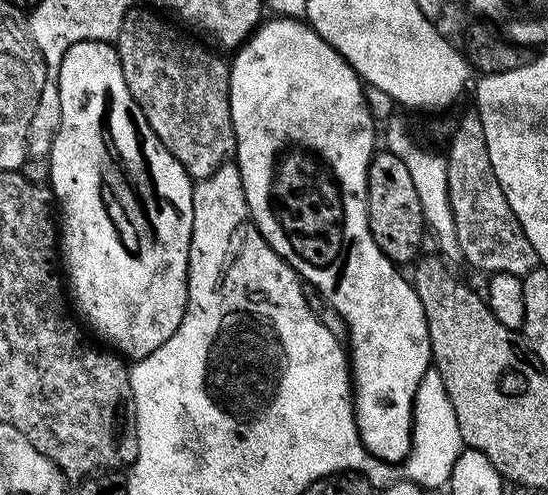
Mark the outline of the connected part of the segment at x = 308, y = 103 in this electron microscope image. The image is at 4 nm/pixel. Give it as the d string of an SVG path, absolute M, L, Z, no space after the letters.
M273 17L273 20L262 22L257 30L237 48L231 59L229 68L229 100L231 101L231 121L233 122L233 138L235 140L235 162L241 180L243 193L249 206L249 216L257 232L265 238L267 245L279 253L290 263L293 270L301 276L310 288L314 287L335 310L341 314L345 327L349 330L347 339L347 359L351 364L351 382L355 392L356 419L362 444L370 454L384 463L392 465L404 461L412 449L413 408L416 391L419 390L423 377L431 370L431 345L427 333L427 317L423 313L423 305L415 293L412 282L400 275L398 264L393 263L379 245L375 245L375 237L371 237L369 228L369 161L375 154L373 147L373 126L375 120L369 113L369 105L365 102L366 88L355 69L336 51L319 33L312 30L309 24L297 17Z

